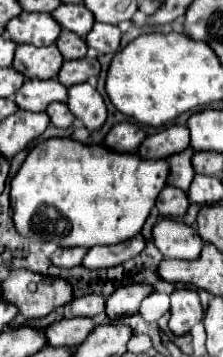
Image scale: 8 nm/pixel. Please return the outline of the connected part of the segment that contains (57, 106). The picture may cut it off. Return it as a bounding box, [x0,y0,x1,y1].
[47,102,75,128]

